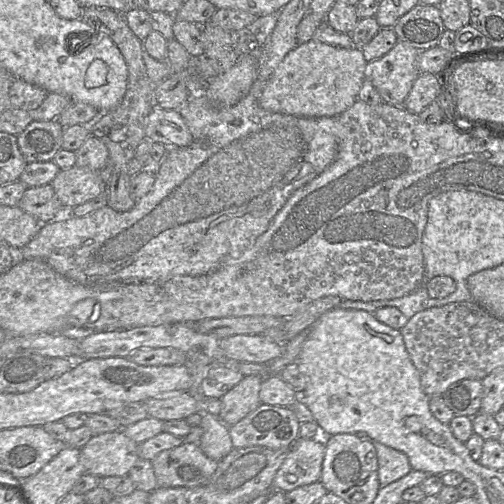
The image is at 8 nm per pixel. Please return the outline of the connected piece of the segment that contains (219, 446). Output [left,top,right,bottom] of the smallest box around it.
[196,409,233,461]

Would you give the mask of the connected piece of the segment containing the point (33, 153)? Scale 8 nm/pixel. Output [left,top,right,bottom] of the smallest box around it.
[17,121,64,163]

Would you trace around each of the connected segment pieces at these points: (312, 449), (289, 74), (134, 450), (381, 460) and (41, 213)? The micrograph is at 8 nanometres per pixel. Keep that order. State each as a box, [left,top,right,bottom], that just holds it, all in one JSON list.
[[272,437,325,492],[260,39,367,117],[80,430,138,477],[371,441,411,486],[17,184,67,224]]

